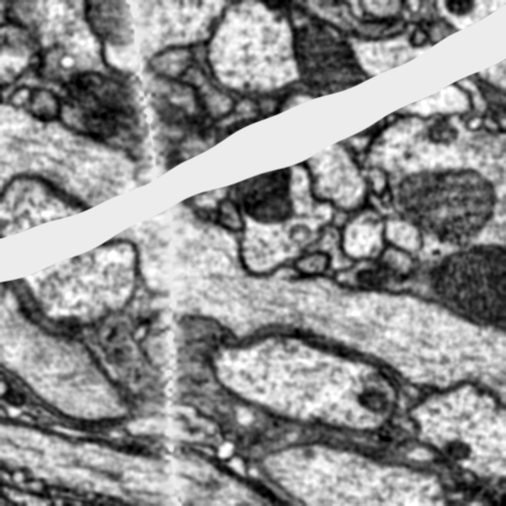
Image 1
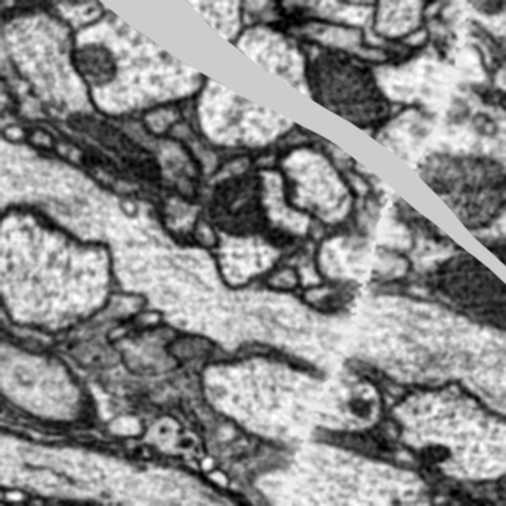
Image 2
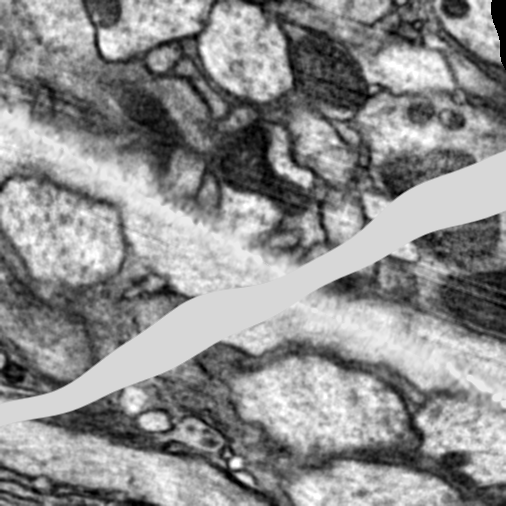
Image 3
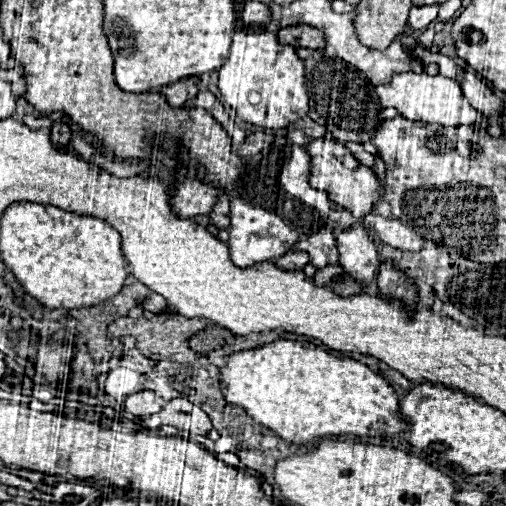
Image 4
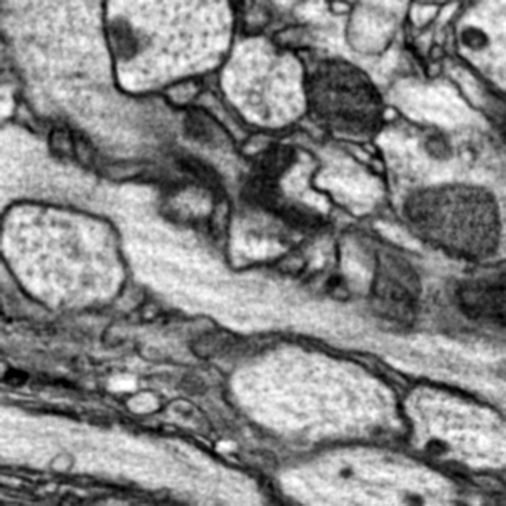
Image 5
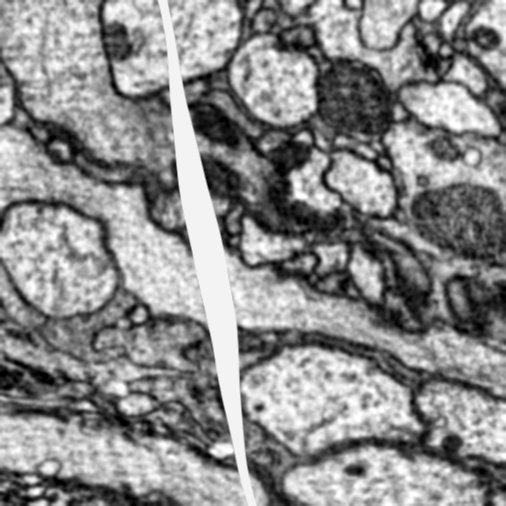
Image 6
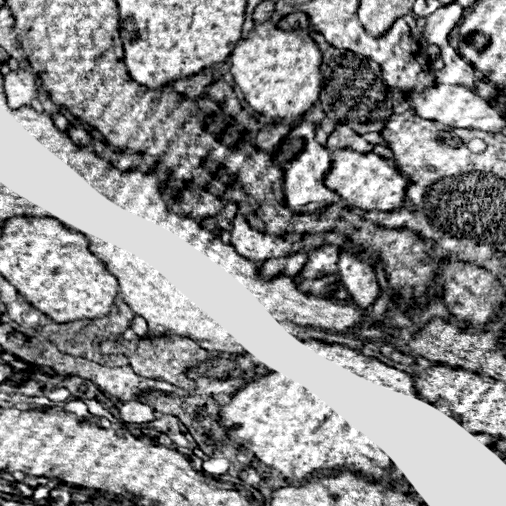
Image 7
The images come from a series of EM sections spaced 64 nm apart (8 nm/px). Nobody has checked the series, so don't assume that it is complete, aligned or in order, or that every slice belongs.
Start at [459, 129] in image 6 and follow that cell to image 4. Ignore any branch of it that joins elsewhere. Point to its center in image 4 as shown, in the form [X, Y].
[417, 97]

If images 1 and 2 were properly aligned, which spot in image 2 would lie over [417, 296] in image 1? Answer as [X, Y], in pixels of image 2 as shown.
[407, 293]

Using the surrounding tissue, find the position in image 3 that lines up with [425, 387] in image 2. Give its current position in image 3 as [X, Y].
[446, 394]

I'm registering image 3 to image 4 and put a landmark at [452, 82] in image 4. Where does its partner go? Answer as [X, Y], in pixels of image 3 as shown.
[436, 56]

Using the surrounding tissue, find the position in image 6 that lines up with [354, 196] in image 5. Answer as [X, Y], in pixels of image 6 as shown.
[362, 194]

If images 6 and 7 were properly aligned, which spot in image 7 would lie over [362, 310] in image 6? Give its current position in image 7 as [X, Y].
[354, 305]

